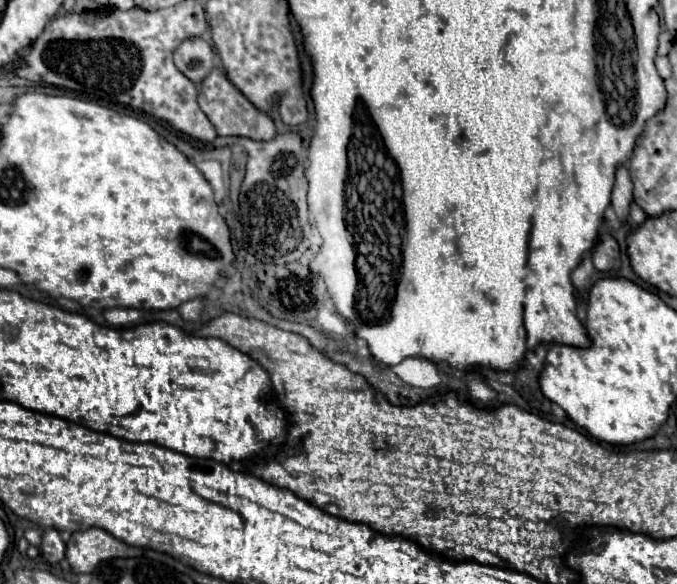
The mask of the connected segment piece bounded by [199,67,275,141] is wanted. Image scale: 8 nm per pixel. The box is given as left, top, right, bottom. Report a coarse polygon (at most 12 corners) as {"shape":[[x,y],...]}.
{"shape":[[215,67],[199,87],[199,107],[217,135],[275,137],[255,109]]}

